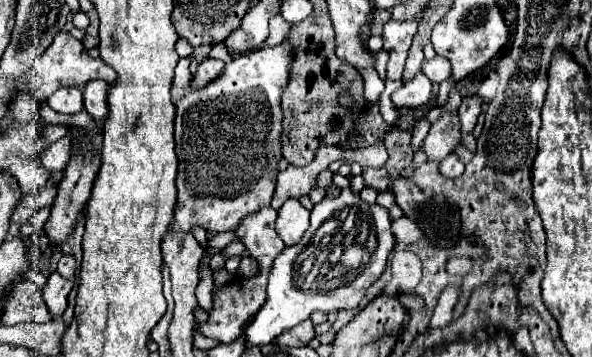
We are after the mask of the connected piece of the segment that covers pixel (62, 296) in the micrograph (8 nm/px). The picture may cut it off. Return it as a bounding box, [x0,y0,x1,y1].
[42,272,74,318]

